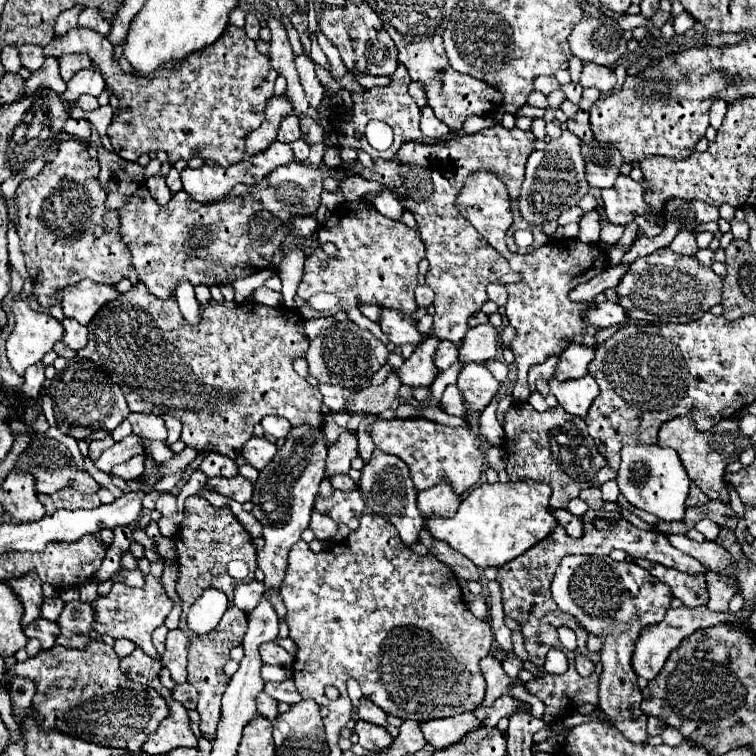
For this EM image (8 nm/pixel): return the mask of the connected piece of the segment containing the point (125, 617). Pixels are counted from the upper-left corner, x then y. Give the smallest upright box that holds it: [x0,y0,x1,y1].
[93,575,173,661]

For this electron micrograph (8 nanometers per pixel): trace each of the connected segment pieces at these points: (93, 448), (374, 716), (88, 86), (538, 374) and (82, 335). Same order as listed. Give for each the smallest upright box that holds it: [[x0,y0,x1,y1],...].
[[89,435,115,461],[357,697,399,739],[63,65,105,105],[529,355,559,391],[63,319,87,351]]

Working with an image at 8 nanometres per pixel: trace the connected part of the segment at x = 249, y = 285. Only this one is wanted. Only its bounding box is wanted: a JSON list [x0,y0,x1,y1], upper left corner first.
[233,269,278,304]

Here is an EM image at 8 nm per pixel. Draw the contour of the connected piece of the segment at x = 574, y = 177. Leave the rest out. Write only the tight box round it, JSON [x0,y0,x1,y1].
[519,129,589,225]

